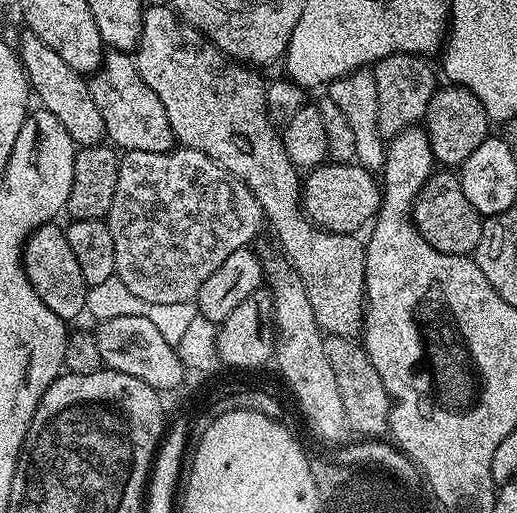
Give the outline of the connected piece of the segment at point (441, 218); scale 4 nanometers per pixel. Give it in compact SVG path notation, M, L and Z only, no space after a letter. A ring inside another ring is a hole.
M433 172L427 179L423 191L419 191L415 199L411 220L419 235L423 235L423 239L427 239L427 243L431 243L435 251L460 257L476 254L483 218L479 211L475 211L475 207L471 207L467 195L463 195L463 183L456 172Z

